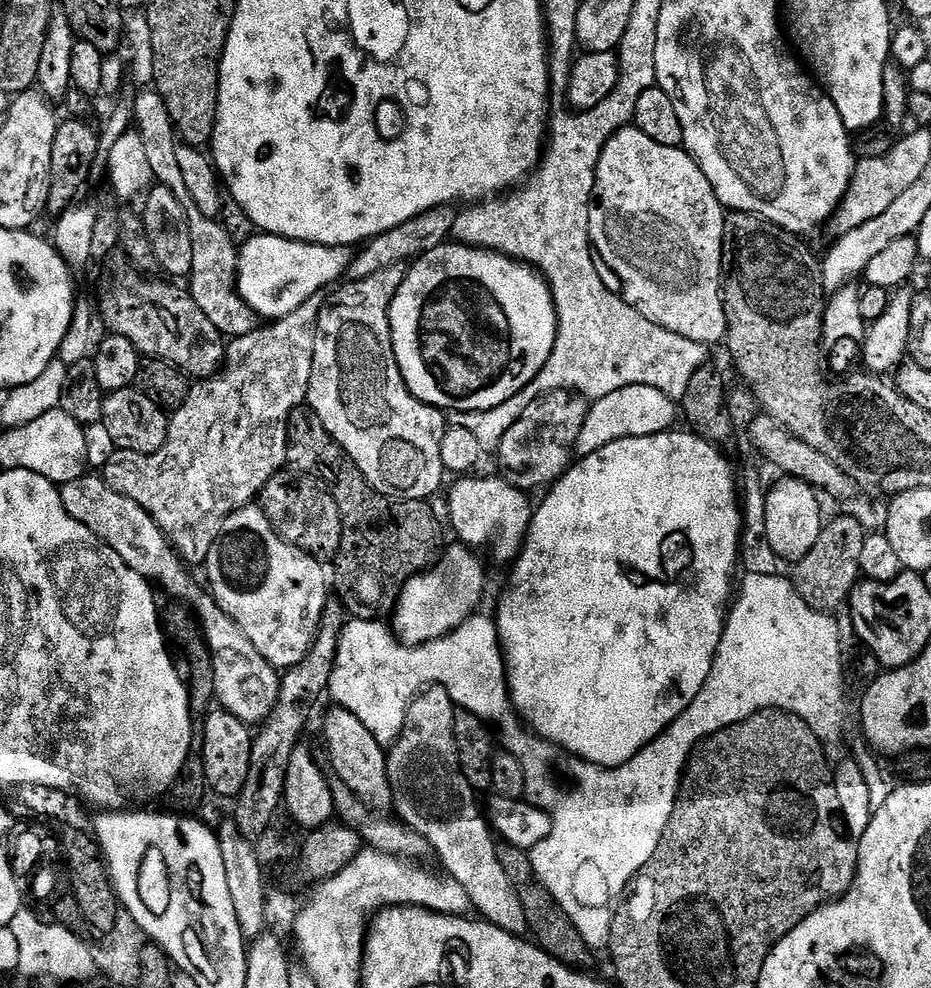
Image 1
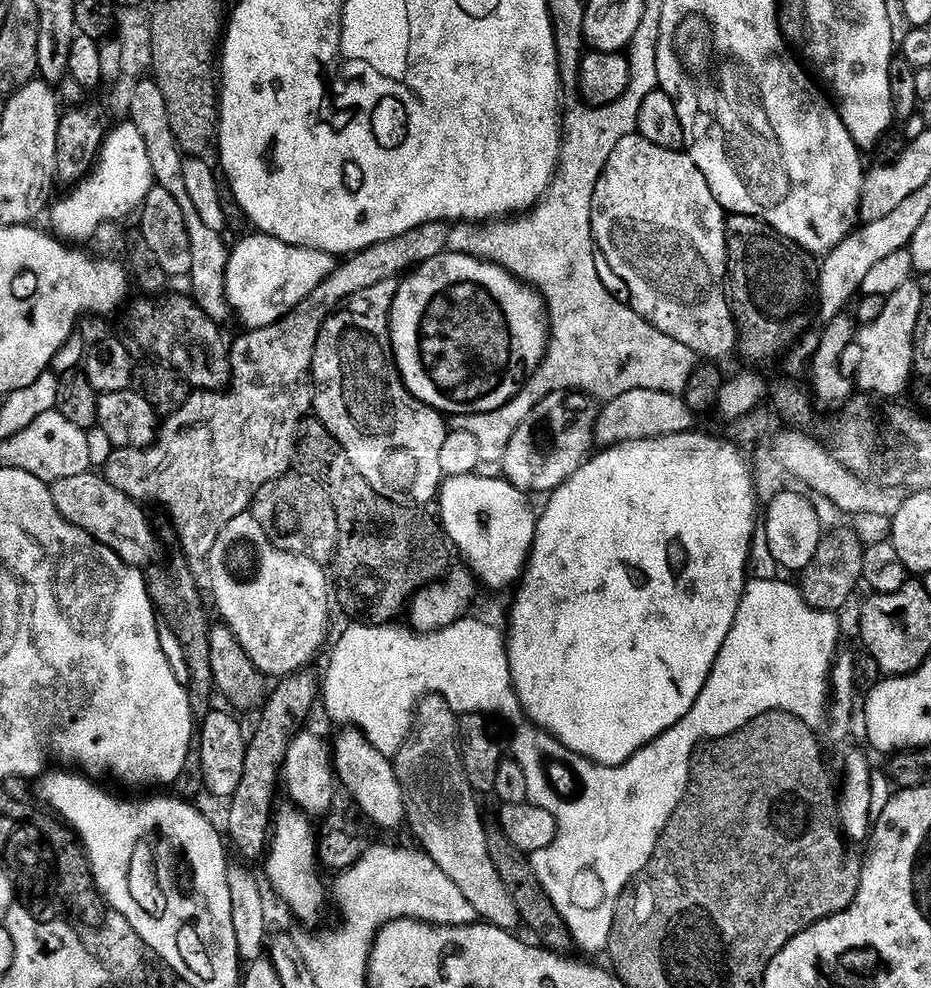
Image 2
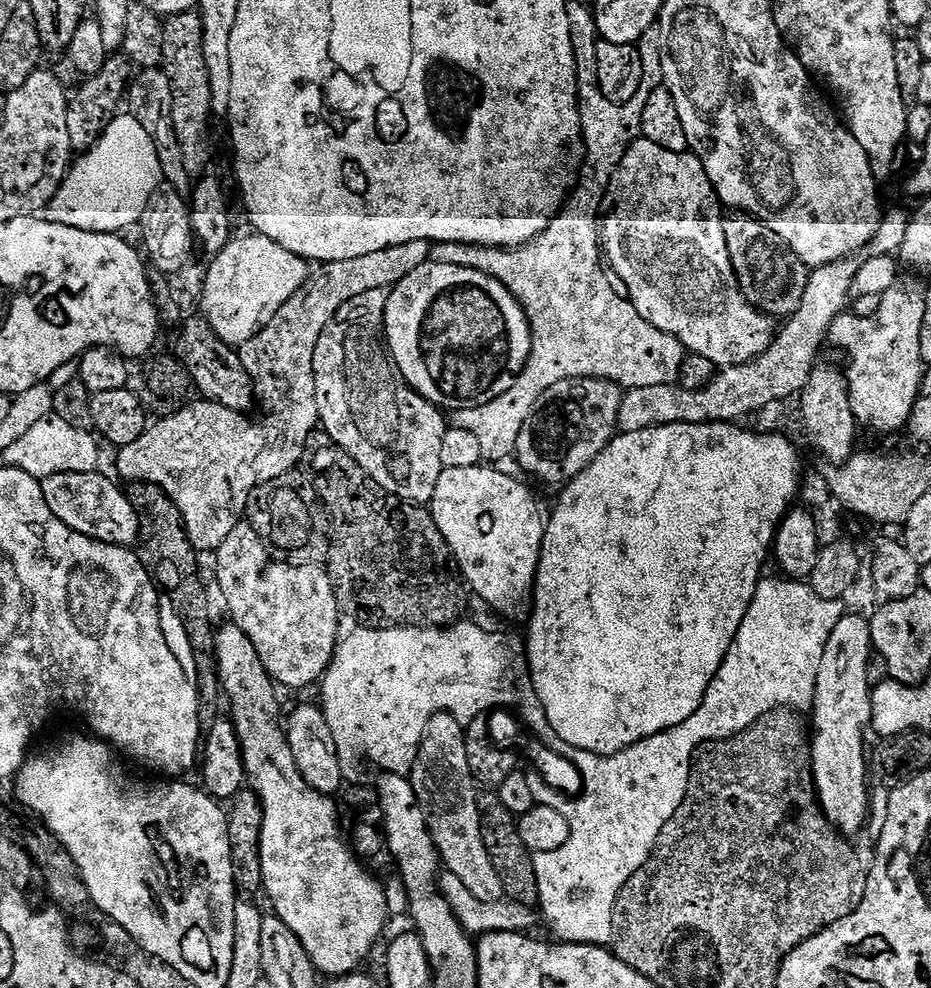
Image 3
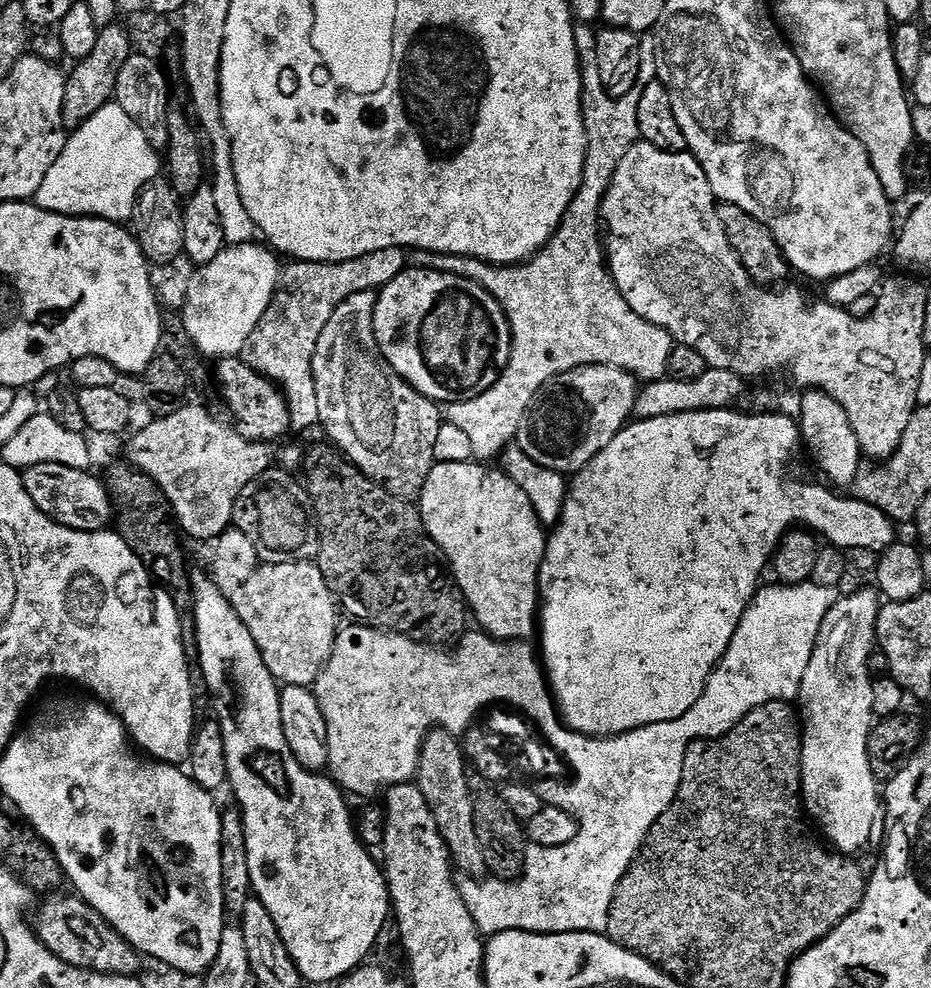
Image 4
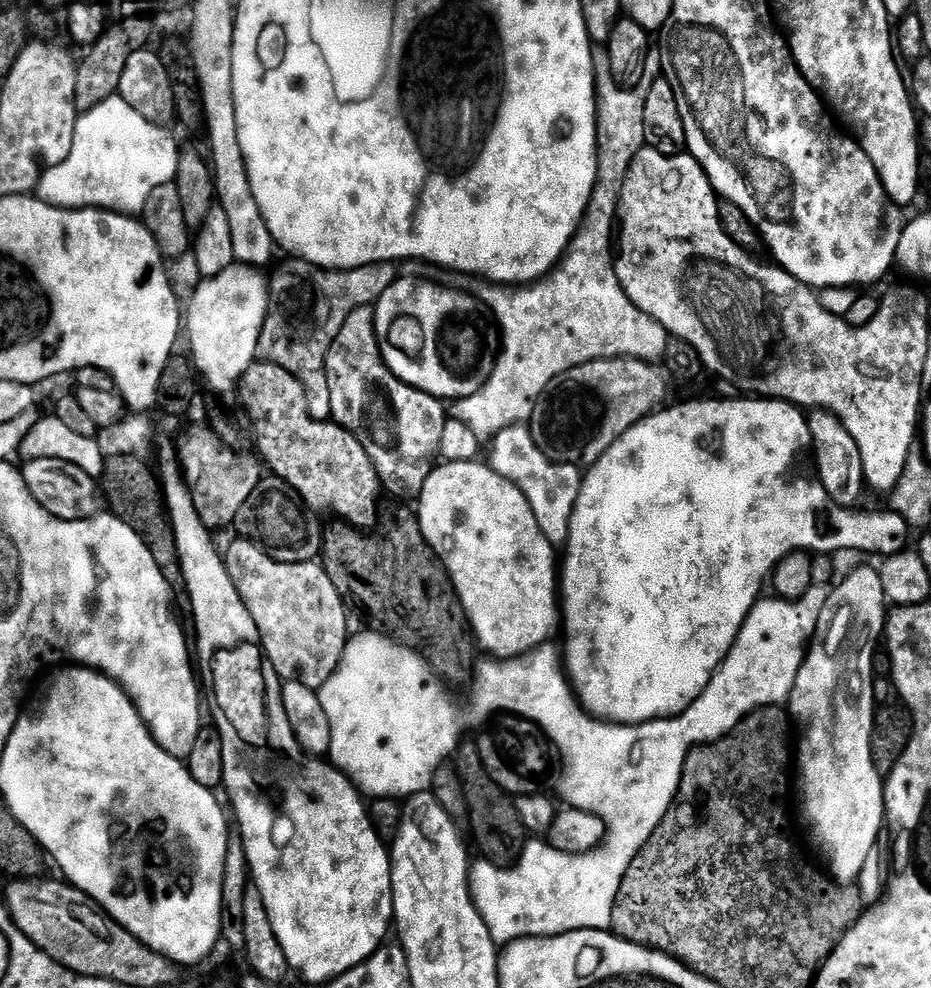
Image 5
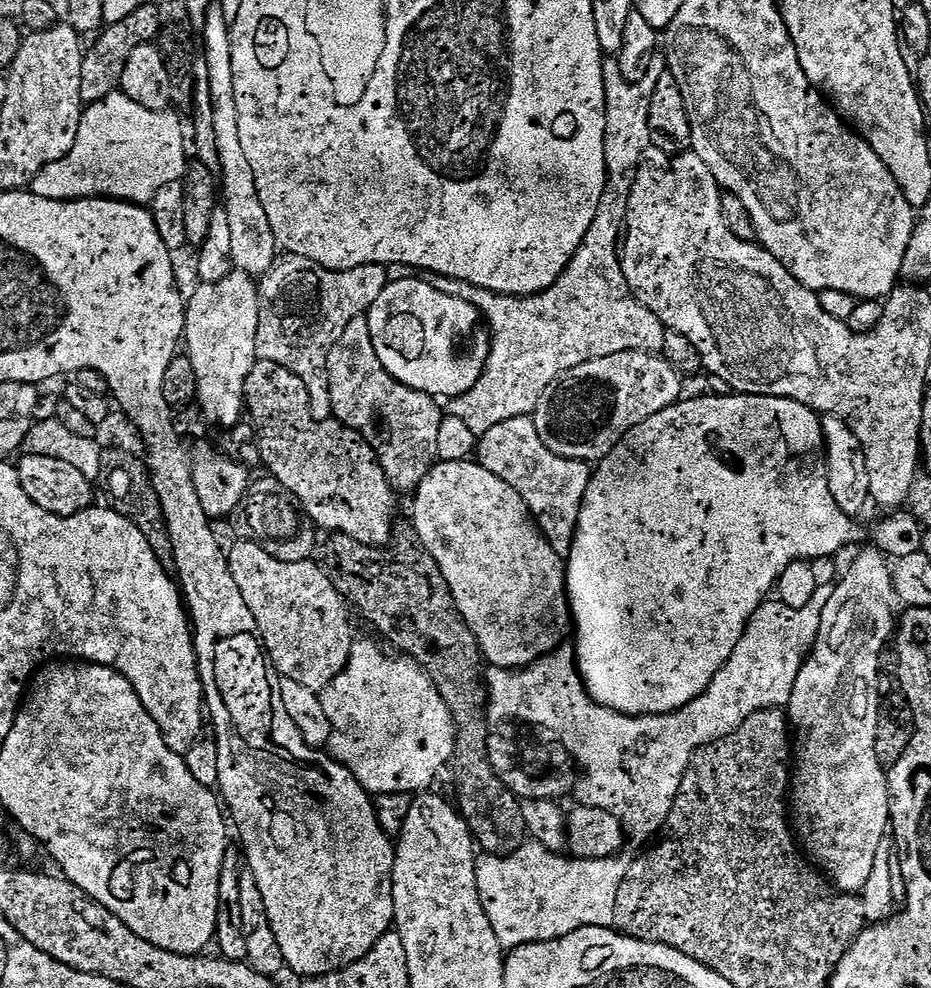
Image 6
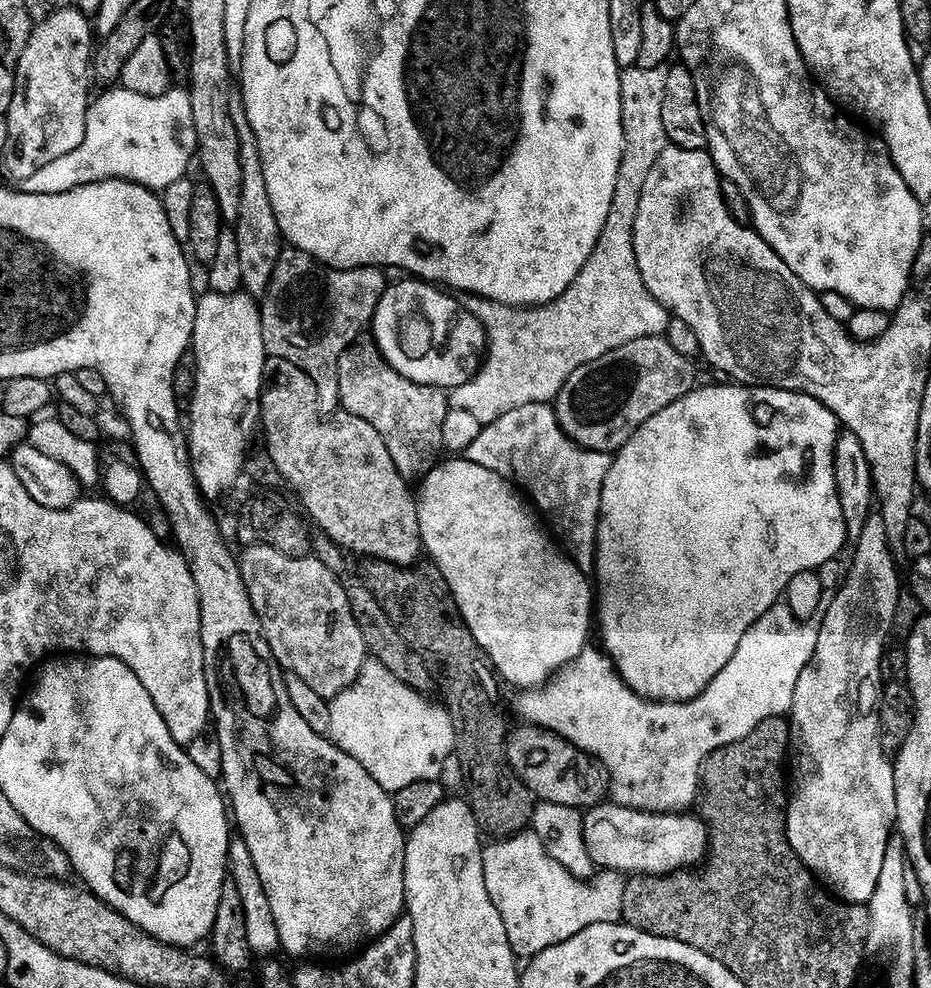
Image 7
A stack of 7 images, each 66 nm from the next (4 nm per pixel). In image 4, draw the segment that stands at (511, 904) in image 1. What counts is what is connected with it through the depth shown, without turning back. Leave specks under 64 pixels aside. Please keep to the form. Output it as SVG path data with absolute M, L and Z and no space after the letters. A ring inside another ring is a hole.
M443 730L429 732L421 752L420 767L414 777L415 783L419 784L438 822L453 865L469 877L480 878L488 872L488 867L482 854L482 842L474 826L474 806L472 791L468 785L469 779L470 765L464 755L461 741L453 733Z

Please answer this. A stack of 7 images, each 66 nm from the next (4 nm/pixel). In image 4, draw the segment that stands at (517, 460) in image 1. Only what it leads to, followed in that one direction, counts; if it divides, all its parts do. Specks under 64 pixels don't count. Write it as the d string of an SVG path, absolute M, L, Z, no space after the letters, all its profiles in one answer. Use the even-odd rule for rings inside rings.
M595 364L562 372L535 397L526 420L528 444L523 445L523 450L538 466L571 477L581 472L633 419L637 395L636 377L621 368Z

